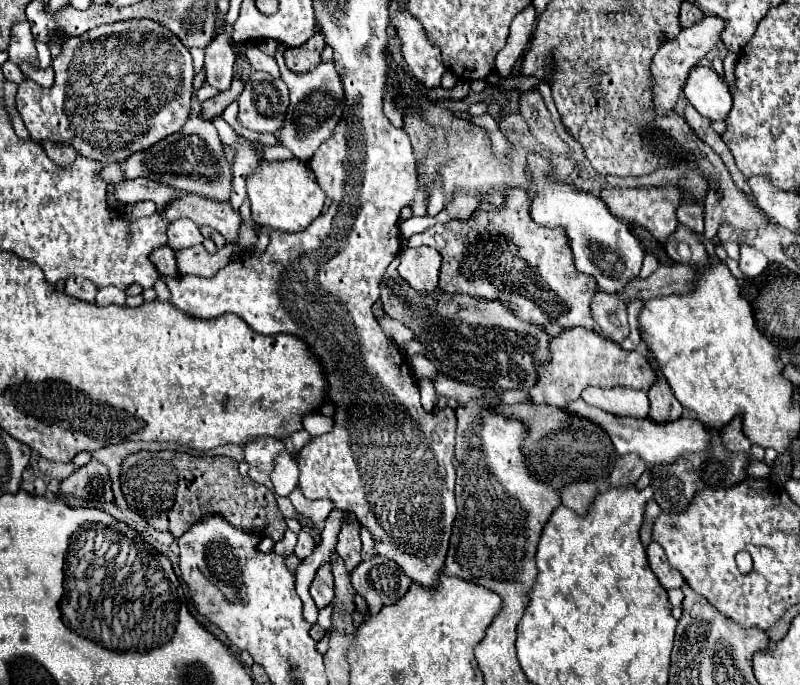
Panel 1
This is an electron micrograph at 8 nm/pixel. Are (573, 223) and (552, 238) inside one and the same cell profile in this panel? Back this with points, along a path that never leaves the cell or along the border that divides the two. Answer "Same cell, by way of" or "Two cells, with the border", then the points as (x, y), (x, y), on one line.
Two cells, with the border (533, 219), (538, 225), (543, 225), (547, 228), (564, 228), (565, 232), (568, 234), (568, 237), (571, 239), (570, 245), (574, 257)

